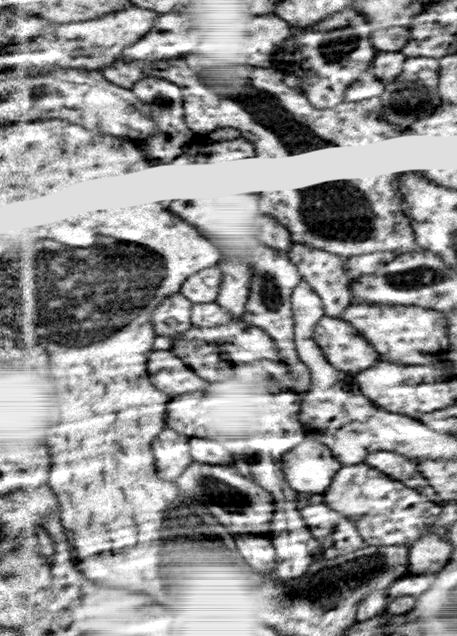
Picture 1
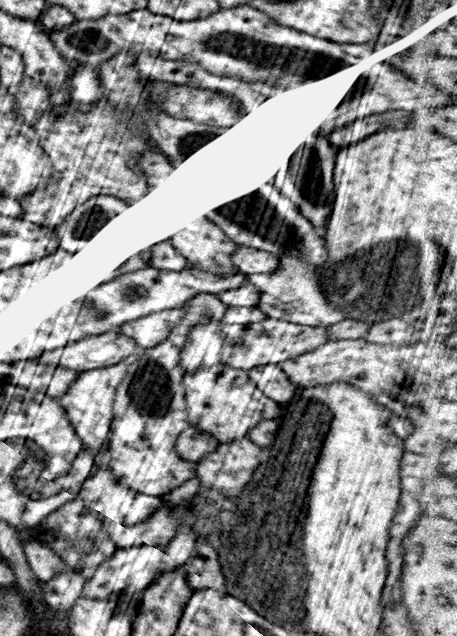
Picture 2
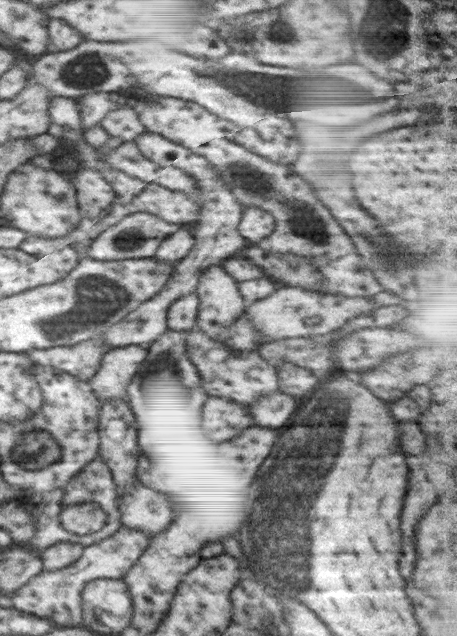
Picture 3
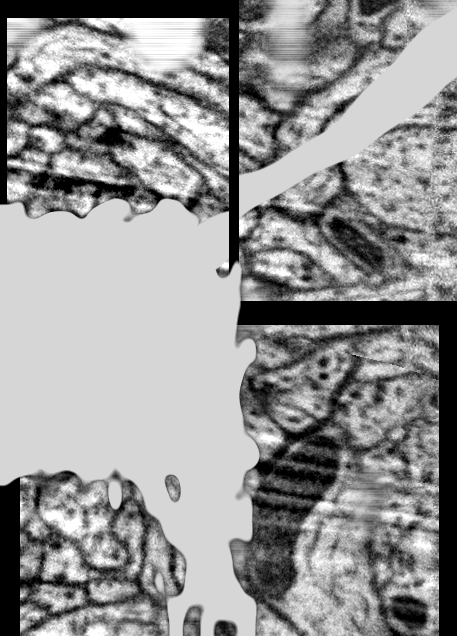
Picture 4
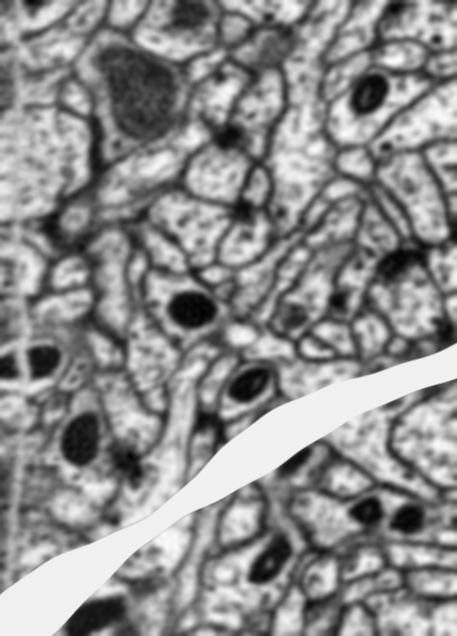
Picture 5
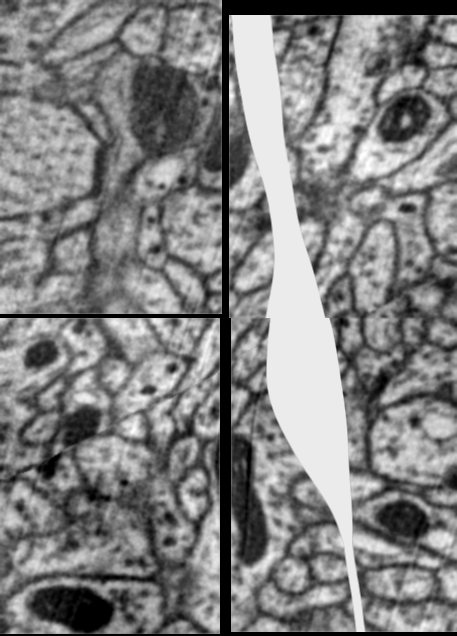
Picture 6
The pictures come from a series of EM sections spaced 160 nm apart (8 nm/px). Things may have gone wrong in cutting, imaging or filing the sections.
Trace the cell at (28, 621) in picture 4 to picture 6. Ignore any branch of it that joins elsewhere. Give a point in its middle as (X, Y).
(405, 584)

